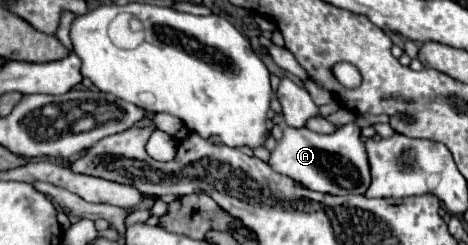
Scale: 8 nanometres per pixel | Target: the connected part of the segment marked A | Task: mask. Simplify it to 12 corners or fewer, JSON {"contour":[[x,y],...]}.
{"contour":[[283,128],[269,166],[309,190],[365,194],[361,128]]}

